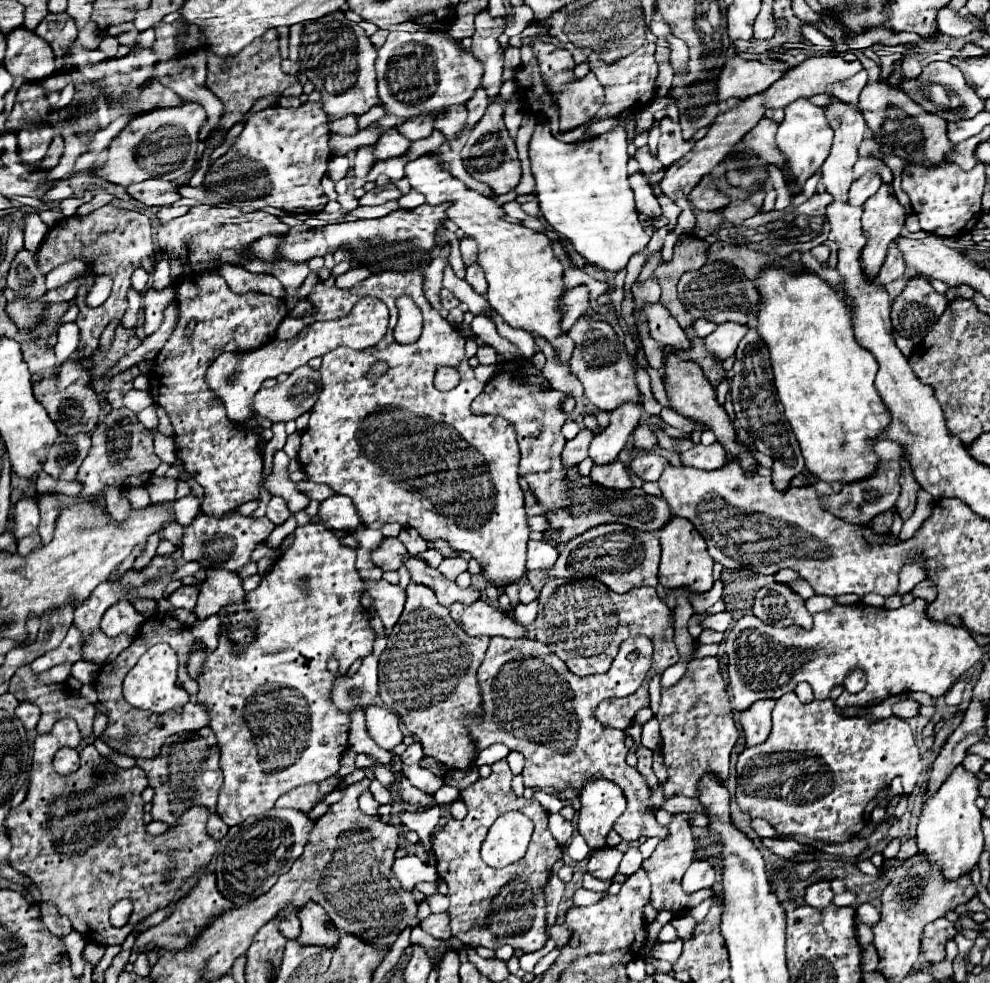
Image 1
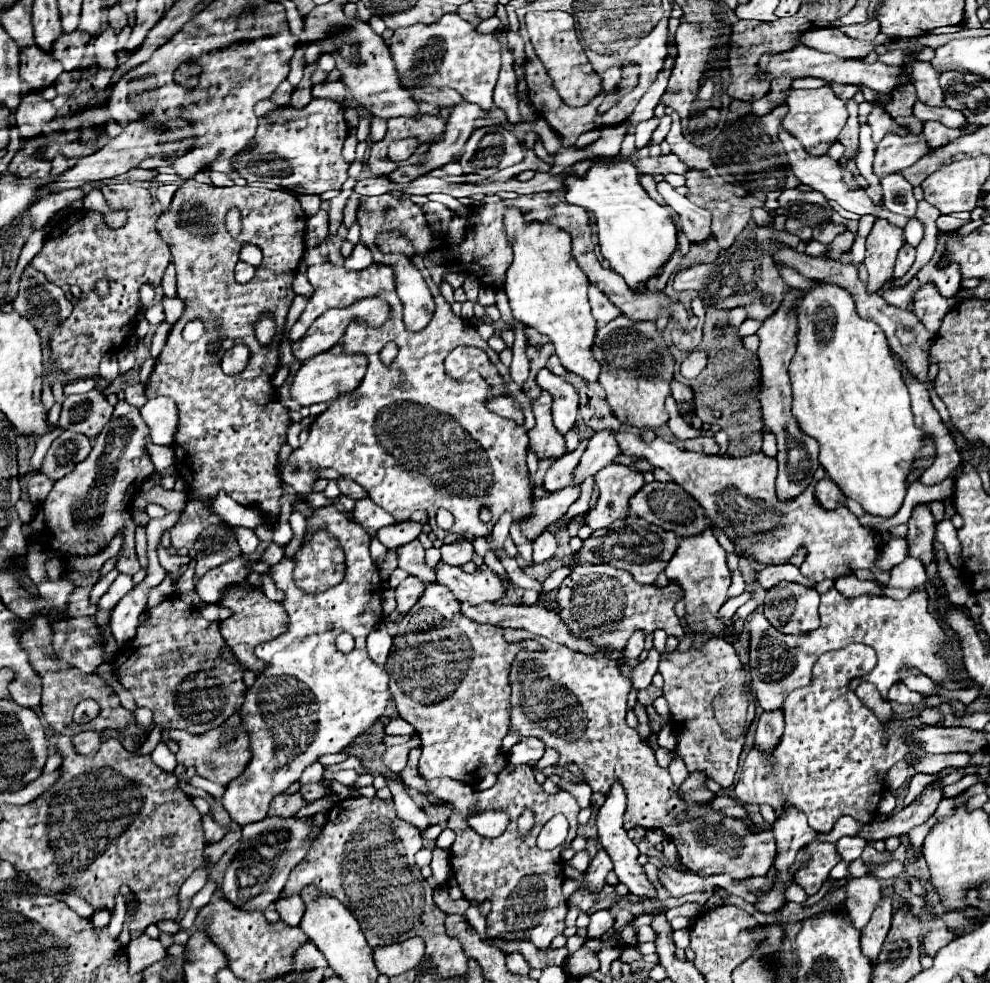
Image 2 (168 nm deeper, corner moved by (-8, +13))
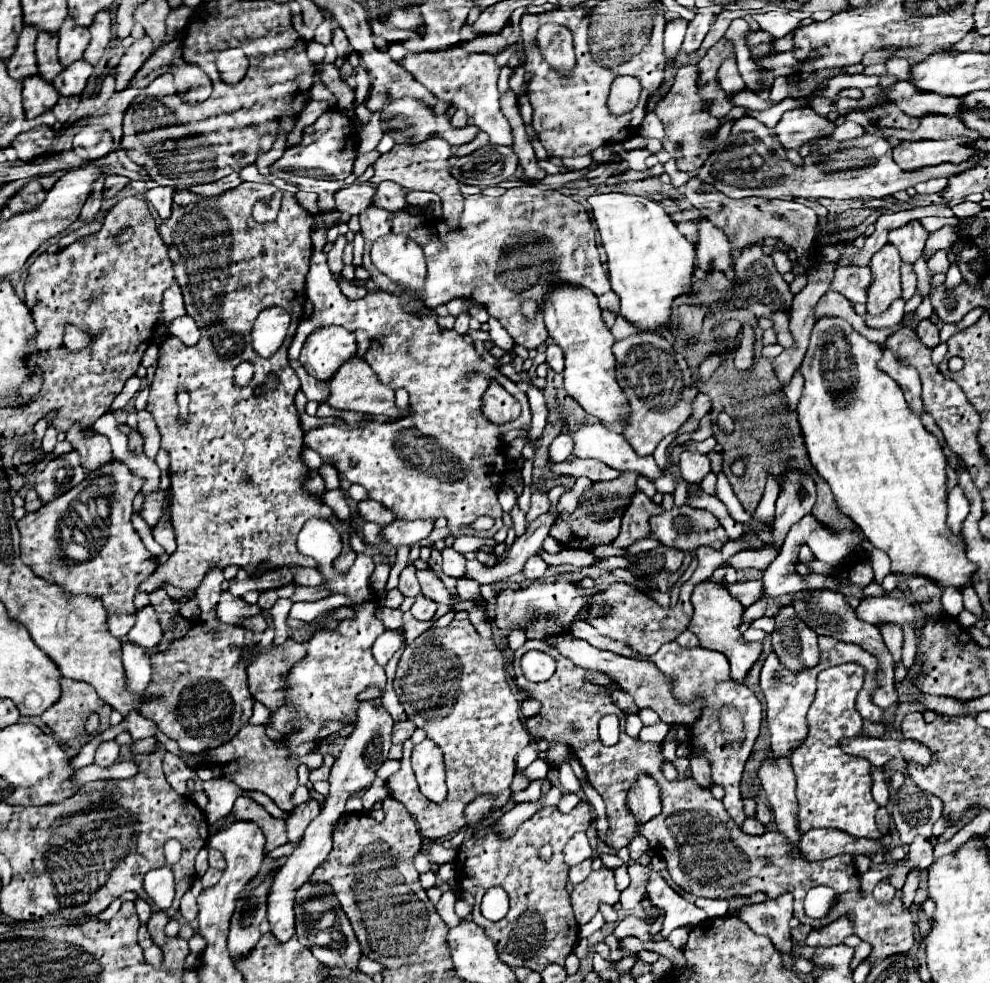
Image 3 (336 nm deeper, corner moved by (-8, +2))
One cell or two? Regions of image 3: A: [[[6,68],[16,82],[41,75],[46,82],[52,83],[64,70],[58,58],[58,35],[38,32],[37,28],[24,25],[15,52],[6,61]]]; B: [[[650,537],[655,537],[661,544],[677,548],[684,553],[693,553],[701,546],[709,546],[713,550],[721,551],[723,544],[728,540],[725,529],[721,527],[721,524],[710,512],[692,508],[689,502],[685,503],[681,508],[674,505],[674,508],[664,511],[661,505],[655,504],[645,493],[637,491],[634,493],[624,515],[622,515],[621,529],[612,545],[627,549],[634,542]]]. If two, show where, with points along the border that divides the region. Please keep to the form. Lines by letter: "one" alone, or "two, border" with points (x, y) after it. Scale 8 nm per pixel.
A: two, border (38, 32), (34, 44), (38, 74)
B: two, border (661, 509), (649, 520), (652, 536)

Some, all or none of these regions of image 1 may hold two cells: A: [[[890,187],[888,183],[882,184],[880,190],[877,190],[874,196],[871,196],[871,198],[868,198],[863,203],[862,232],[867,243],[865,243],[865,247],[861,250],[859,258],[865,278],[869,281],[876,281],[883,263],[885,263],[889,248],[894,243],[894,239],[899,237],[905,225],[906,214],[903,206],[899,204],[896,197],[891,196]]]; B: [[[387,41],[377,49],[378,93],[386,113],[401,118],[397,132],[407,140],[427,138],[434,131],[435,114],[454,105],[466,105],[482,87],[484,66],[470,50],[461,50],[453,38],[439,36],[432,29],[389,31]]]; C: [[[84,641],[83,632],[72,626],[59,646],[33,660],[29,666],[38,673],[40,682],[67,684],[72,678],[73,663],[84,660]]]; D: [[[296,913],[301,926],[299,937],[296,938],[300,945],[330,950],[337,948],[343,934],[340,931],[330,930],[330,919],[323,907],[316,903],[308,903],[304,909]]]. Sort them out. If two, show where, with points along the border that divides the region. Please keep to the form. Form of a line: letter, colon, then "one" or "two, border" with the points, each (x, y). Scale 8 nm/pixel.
A: one
B: two, border (434, 114), (419, 114), (407, 117), (402, 121)
C: two, border (72, 663), (65, 660), (38, 673)
D: one

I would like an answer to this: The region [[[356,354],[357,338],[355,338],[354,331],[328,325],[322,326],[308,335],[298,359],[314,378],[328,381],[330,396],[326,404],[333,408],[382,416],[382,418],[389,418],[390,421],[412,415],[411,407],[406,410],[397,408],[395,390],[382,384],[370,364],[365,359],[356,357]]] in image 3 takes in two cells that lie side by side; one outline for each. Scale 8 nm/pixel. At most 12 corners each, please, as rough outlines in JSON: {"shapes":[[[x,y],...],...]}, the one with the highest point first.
{"shapes":[[[328,325],[308,335],[298,358],[329,380],[357,354],[354,331]],[[360,357],[341,365],[328,384],[333,408],[396,421],[395,390]]]}

